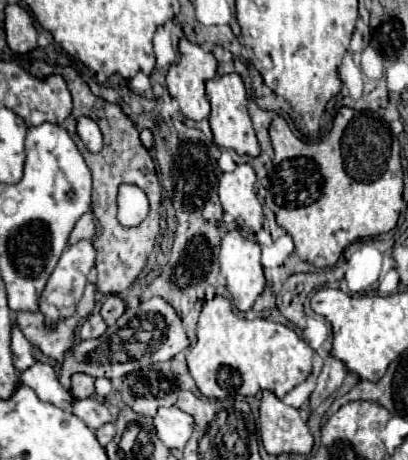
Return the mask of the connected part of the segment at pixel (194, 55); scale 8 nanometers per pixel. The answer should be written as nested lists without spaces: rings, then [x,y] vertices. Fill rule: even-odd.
[[[187,39],[179,41],[179,53],[181,53],[179,63],[175,63],[167,73],[167,89],[169,89],[171,97],[179,103],[181,113],[187,119],[193,119],[193,121],[207,119],[209,117],[209,101],[205,99],[205,81],[215,77],[217,61],[215,61],[213,53],[205,53],[199,45],[189,43]]]

